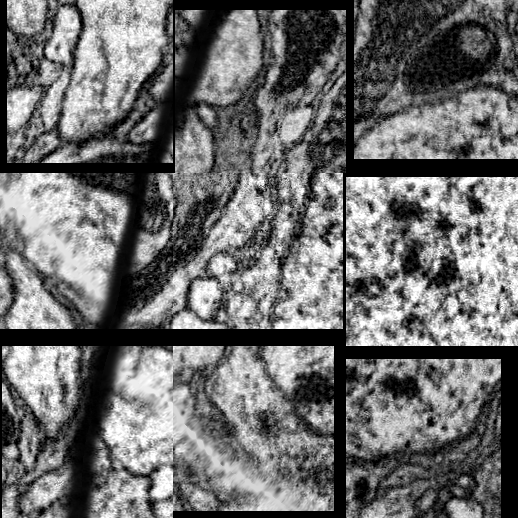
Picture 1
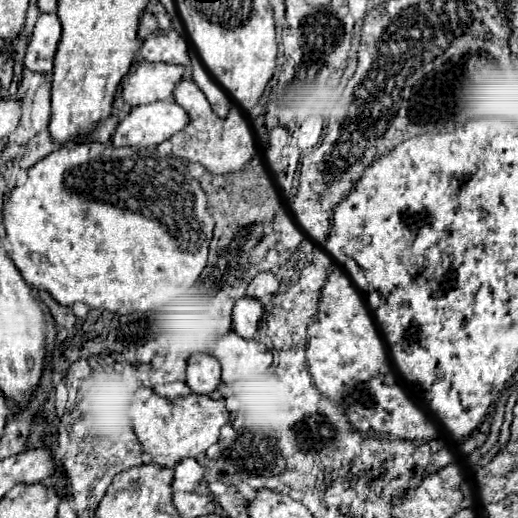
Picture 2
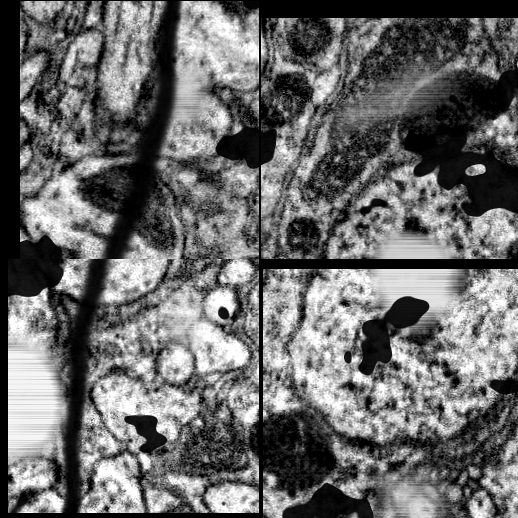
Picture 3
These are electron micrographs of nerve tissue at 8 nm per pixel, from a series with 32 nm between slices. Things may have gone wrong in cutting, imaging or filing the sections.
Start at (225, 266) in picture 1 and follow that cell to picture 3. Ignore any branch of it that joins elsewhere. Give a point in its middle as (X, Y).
(237, 272)

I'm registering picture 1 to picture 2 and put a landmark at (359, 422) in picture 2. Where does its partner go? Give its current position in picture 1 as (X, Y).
(312, 415)

